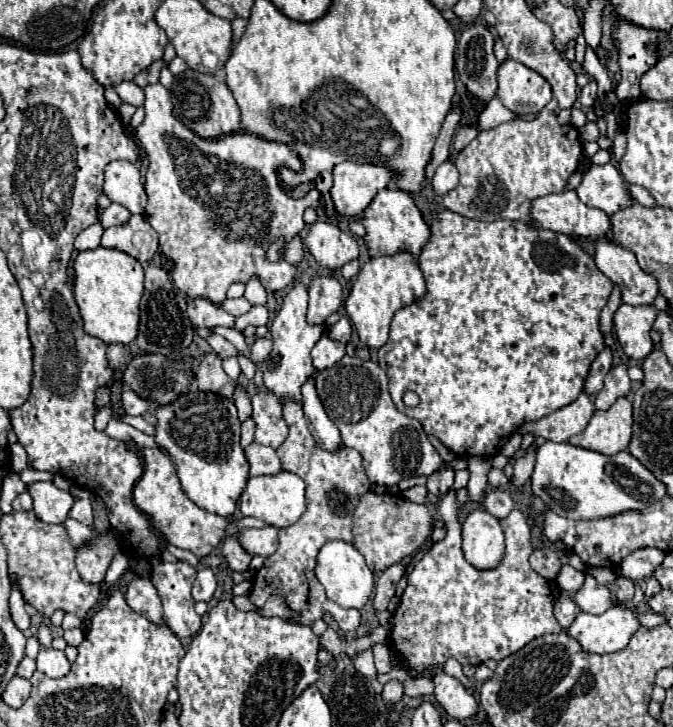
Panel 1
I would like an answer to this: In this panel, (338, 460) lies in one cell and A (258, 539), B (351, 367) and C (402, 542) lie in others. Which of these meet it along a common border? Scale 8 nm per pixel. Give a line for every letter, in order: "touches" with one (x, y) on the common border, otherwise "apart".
A: touches (278, 544)
B: touches (361, 458)
C: touches (353, 513)

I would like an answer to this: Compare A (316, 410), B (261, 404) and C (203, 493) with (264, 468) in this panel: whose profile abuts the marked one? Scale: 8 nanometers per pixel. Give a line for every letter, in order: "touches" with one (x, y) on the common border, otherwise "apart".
A: apart
B: touches (264, 445)
C: touches (245, 455)

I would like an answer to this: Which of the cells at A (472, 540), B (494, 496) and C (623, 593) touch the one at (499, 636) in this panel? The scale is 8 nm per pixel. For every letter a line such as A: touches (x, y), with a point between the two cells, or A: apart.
A: touches (470, 562)
B: touches (508, 514)
C: apart

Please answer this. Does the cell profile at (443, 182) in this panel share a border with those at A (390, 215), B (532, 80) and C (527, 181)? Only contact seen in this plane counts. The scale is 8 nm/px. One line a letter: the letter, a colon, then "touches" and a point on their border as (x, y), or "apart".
A: apart
B: apart
C: touches (458, 179)

